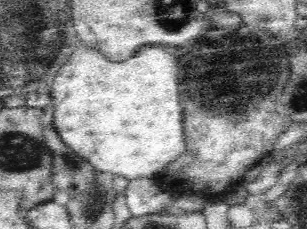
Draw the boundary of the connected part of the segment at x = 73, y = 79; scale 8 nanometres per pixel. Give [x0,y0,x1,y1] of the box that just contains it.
[50,47,186,181]

